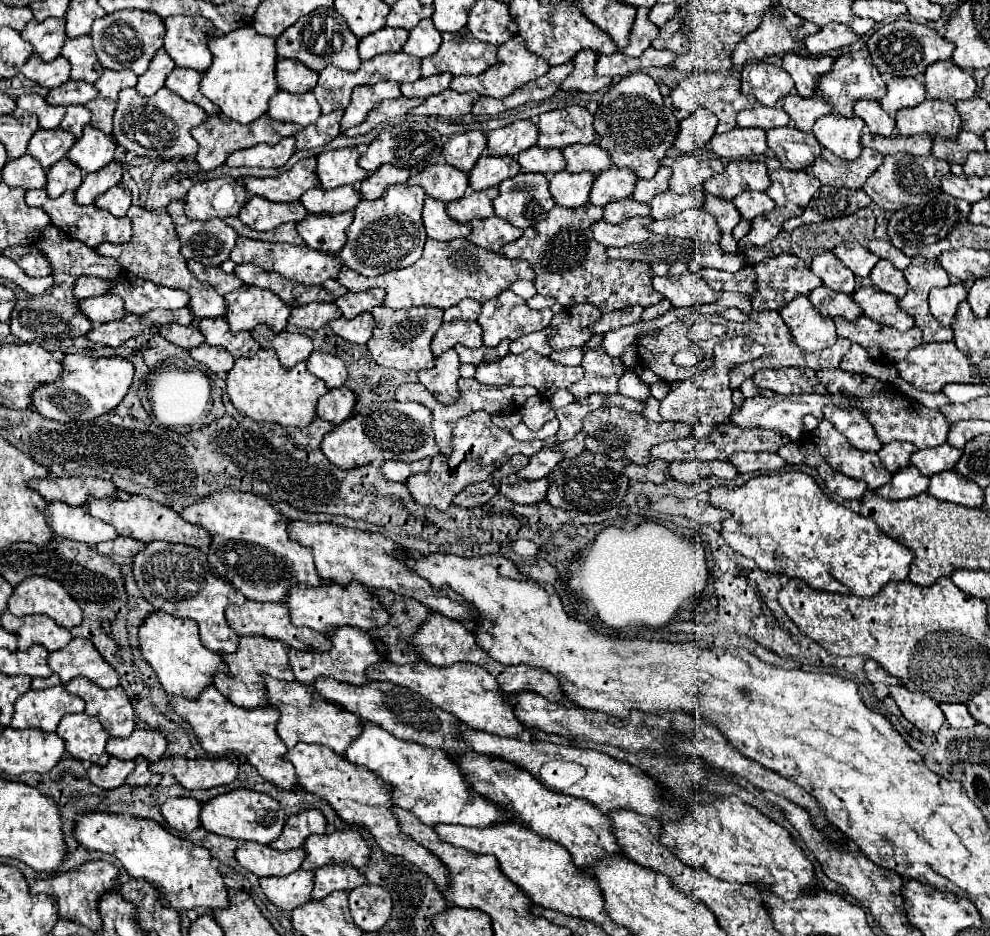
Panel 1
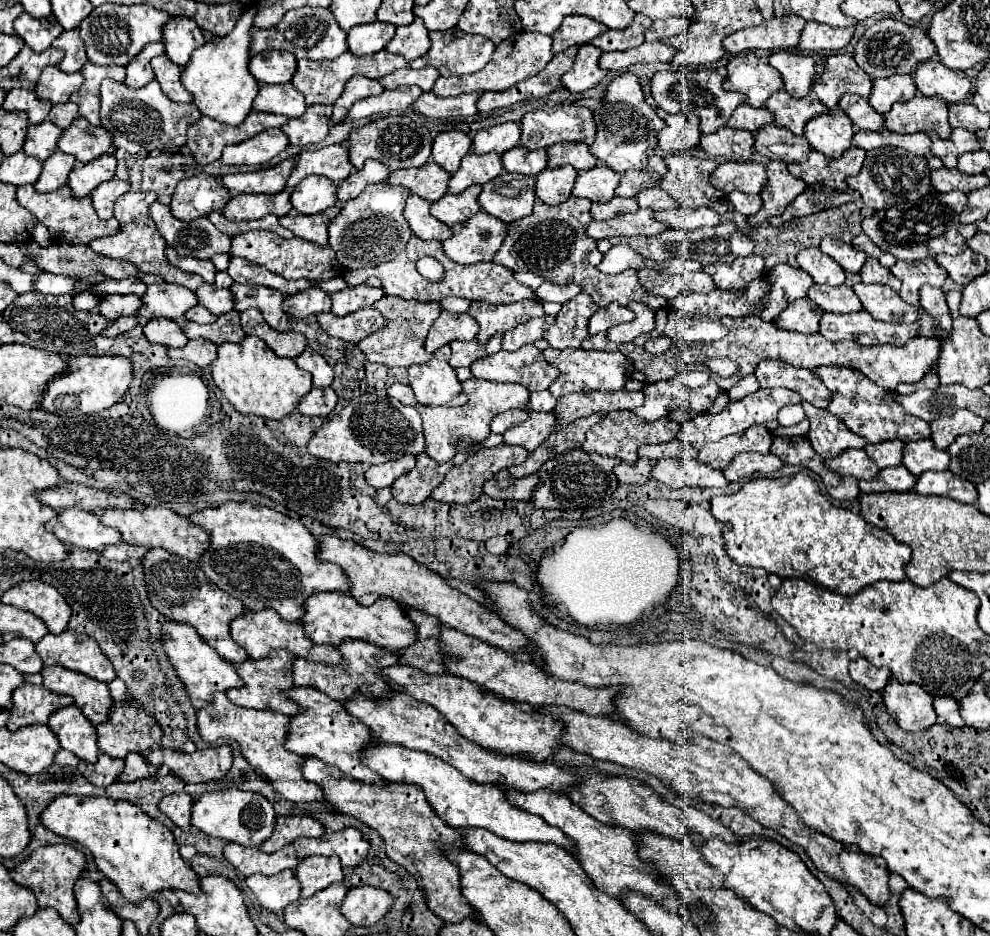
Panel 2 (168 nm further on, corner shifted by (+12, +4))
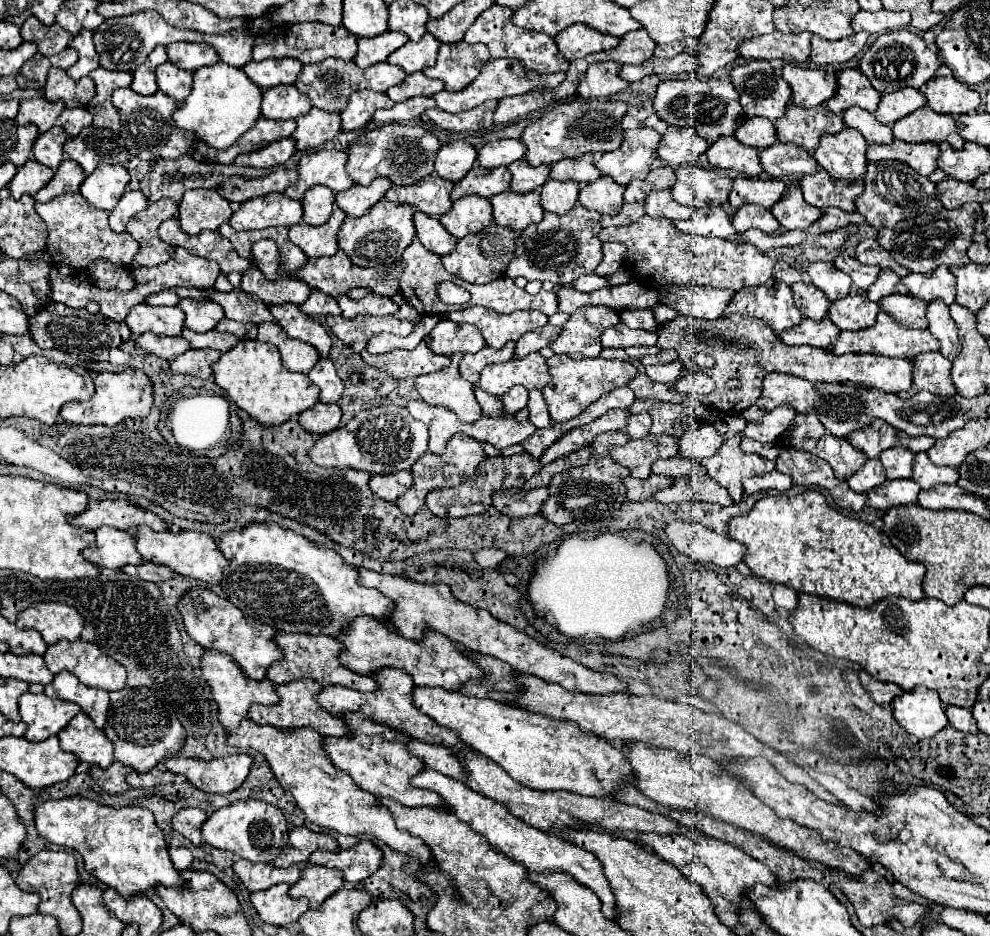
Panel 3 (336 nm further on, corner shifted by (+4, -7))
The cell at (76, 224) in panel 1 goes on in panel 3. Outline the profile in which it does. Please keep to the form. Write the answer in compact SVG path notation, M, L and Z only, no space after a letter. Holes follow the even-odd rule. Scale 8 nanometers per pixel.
M79 192L53 198L45 204L35 202L35 210L47 224L47 230L49 230L47 250L55 264L63 264L69 268L87 268L95 260L103 258L103 260L109 260L119 266L129 266L139 250L139 242L133 240L129 236L129 232L117 234L109 228L107 210L99 210L99 208L87 204L87 200L83 200L83 196Z

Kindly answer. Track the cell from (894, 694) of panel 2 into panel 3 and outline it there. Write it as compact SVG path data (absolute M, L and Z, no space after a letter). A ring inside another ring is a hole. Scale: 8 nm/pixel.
M923 686L895 698L893 716L909 734L917 738L931 738L949 722L937 692Z

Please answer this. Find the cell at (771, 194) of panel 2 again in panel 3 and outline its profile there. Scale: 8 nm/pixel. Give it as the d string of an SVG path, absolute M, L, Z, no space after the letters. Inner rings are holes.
M791 186L789 194L783 196L773 208L771 208L773 216L779 220L779 224L787 230L795 230L795 228L809 228L809 224L813 224L819 216L821 210L807 204L803 200L803 192L801 188Z

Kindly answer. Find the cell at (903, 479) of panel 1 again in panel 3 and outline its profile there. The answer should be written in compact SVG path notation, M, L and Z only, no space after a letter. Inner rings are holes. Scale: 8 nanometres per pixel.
M887 480L881 486L867 492L867 506L875 510L889 510L893 506L907 506L917 502L917 494L921 492L915 480Z

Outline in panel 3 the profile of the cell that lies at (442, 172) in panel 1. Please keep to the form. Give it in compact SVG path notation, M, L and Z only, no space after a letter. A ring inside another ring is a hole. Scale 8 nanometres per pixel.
M435 172L429 178L423 178L419 184L413 186L391 186L385 194L385 200L409 204L433 218L439 218L441 214L447 214L451 210L451 194L453 182L443 180Z

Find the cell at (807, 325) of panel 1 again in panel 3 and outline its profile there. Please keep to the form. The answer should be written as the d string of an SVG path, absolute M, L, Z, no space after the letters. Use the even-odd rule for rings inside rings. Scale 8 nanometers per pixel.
M805 318L799 326L783 330L779 334L779 338L791 346L807 344L807 346L815 346L815 348L829 348L839 338L839 332L841 330L829 318L819 320L819 322Z

